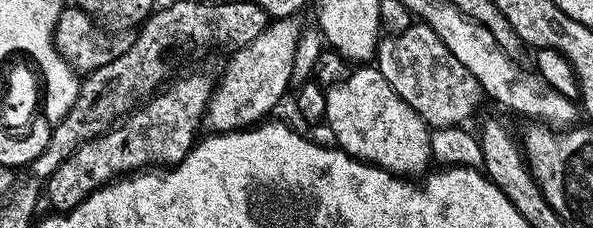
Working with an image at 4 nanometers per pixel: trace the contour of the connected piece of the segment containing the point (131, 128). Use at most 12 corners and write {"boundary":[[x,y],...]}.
{"boundary":[[214,80],[170,84],[78,145],[46,180],[75,208],[121,174],[175,166]]}

